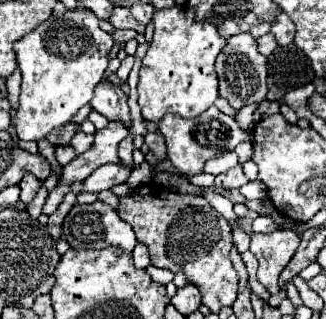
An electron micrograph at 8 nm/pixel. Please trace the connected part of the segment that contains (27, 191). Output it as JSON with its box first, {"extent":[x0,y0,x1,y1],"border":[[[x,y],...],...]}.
{"extent":[19,174,41,204],"border":[[[25,174],[23,180],[19,182],[19,188],[21,188],[21,200],[23,200],[25,204],[29,204],[29,202],[35,198],[39,186],[41,186],[41,182],[39,182],[33,174]]]}

